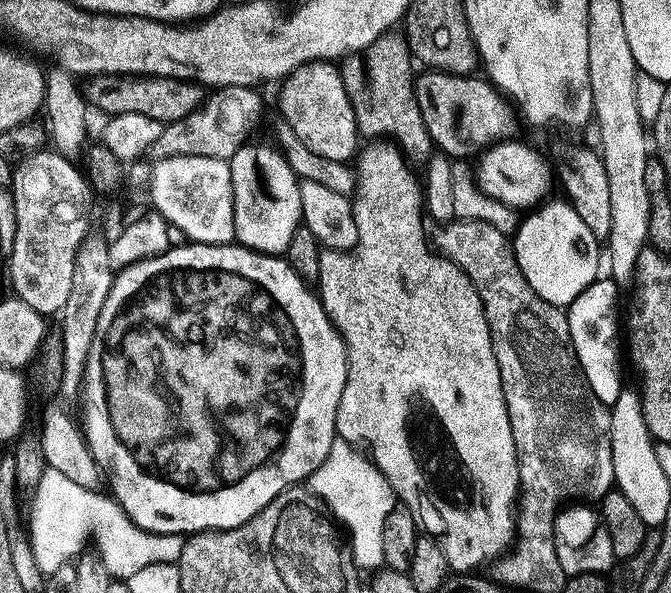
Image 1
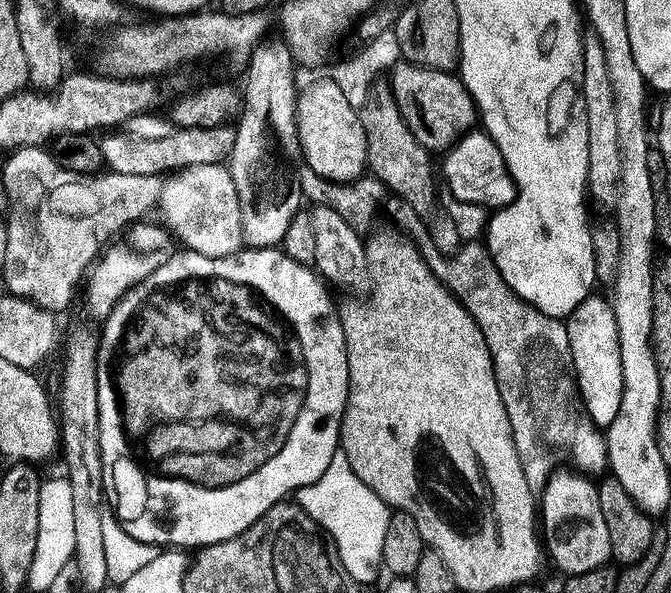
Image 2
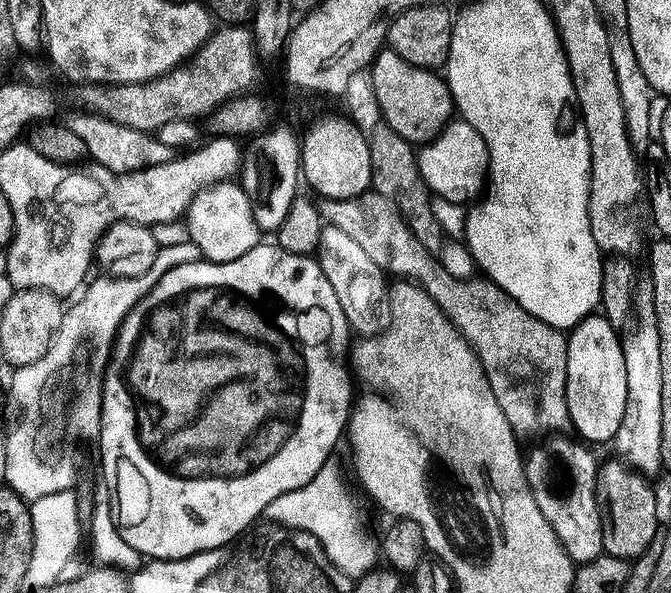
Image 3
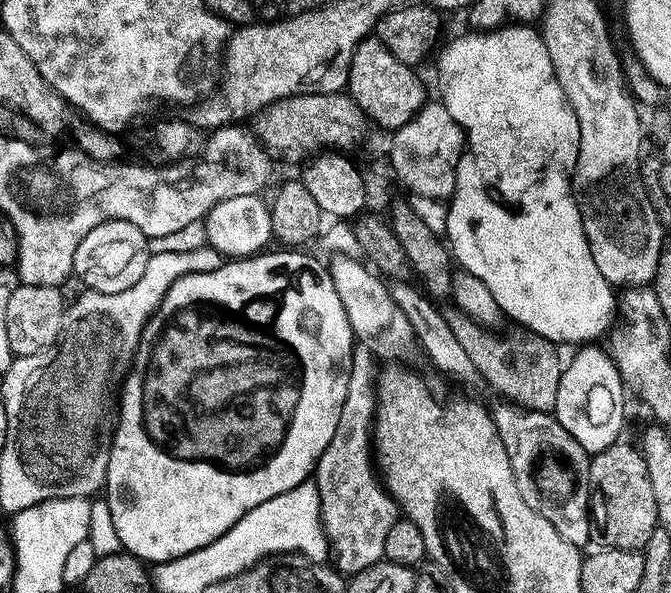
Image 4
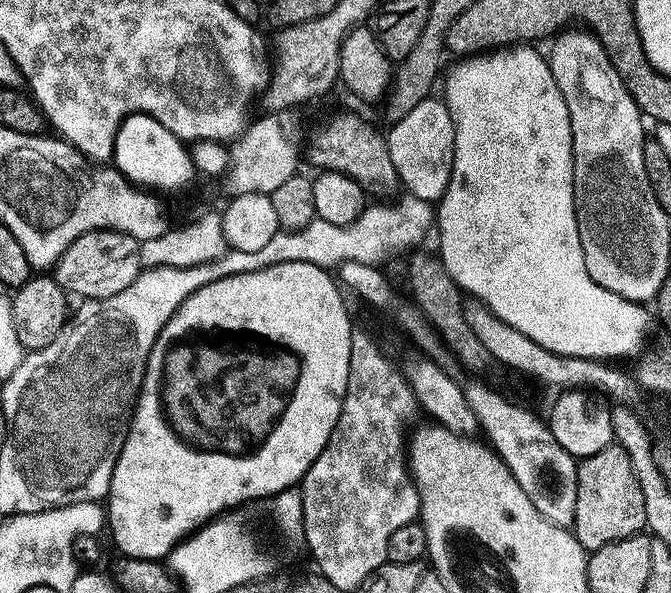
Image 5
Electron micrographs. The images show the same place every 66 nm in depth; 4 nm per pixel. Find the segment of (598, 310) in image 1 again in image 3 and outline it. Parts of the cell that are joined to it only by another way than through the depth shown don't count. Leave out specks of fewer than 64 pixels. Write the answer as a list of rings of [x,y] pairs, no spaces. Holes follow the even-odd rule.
[[[604,314],[587,316],[580,325],[571,329],[568,336],[568,403],[571,427],[575,435],[589,445],[611,445],[618,430],[622,430],[622,418],[626,418],[626,362],[624,347],[617,329]]]

